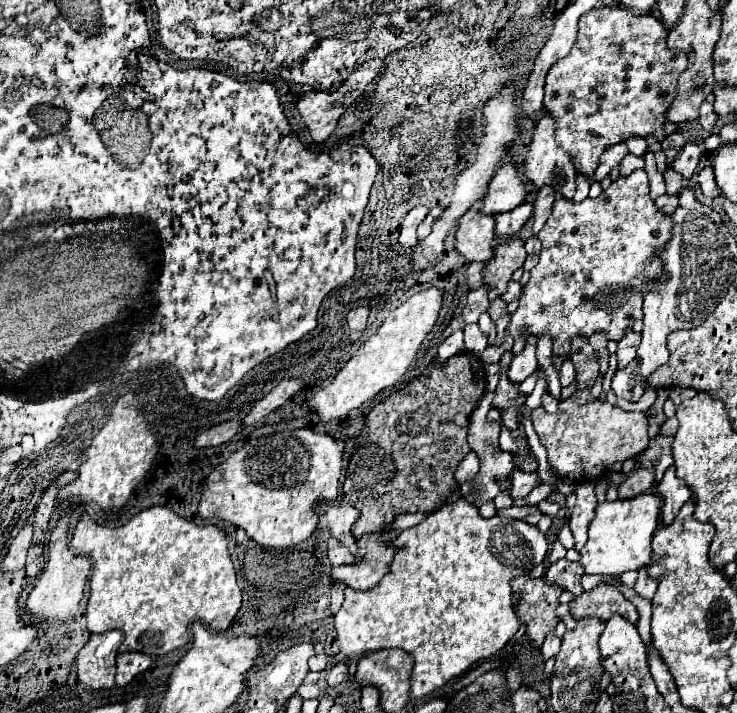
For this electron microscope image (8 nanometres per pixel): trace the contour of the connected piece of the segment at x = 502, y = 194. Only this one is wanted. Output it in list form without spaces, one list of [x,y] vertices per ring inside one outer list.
[[[500,165],[488,185],[486,195],[480,201],[480,213],[494,215],[494,213],[506,213],[514,207],[518,207],[526,197],[522,175],[510,165]]]

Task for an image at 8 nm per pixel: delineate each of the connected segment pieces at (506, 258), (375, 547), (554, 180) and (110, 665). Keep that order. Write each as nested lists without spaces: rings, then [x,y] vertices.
[[[508,241],[494,247],[494,257],[484,267],[484,283],[488,285],[488,299],[496,299],[506,291],[506,285],[512,277],[512,273],[522,267],[526,259],[524,243]]]
[[[378,533],[363,535],[358,546],[362,549],[361,560],[354,565],[332,567],[332,585],[346,585],[356,591],[368,591],[389,572],[394,547],[384,543]]]
[[[544,115],[536,127],[534,127],[534,133],[532,133],[532,141],[528,145],[528,153],[526,153],[526,159],[522,163],[522,173],[524,177],[534,185],[534,187],[544,187],[544,185],[550,185],[554,187],[556,193],[560,193],[564,199],[572,199],[574,193],[576,193],[576,169],[570,161],[570,157],[566,153],[562,153],[558,147],[556,147],[556,141],[554,141],[554,119],[550,115]]]
[[[106,631],[92,635],[80,649],[76,659],[76,673],[82,683],[92,689],[108,689],[114,685],[116,655],[122,643],[122,631]]]

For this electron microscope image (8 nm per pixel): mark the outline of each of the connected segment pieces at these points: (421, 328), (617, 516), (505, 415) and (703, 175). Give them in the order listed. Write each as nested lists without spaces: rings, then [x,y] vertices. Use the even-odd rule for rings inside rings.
[[[434,287],[416,293],[404,305],[394,309],[378,327],[374,335],[370,335],[360,349],[352,355],[350,361],[342,365],[338,375],[332,379],[330,387],[322,387],[308,399],[308,407],[316,411],[320,421],[332,421],[336,417],[346,417],[352,409],[360,407],[364,401],[372,399],[378,391],[392,387],[402,379],[408,365],[412,363],[422,339],[432,329],[438,319],[438,311],[442,307],[442,293]],[[330,399],[330,413],[326,413],[326,401]]]
[[[644,493],[632,499],[604,501],[596,507],[596,517],[588,527],[588,541],[580,551],[580,565],[584,574],[620,575],[624,571],[640,569],[652,561],[652,535],[658,527],[662,499],[654,493]]]
[[[504,367],[500,371],[500,383],[496,389],[496,397],[494,397],[494,407],[498,407],[502,411],[502,423],[510,425],[514,429],[514,417],[516,411],[522,409],[524,405],[524,397],[518,395],[519,384],[508,379],[508,367]]]
[[[710,165],[704,167],[704,169],[698,173],[696,179],[698,179],[700,191],[702,191],[704,197],[714,199],[714,197],[720,195],[720,189],[718,189],[718,185],[716,185],[716,181],[714,181],[714,173],[712,173],[712,167],[710,167]]]

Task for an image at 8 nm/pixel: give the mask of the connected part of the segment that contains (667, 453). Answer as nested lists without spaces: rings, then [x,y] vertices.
[[[656,435],[656,437],[650,441],[648,449],[640,455],[642,467],[650,467],[650,463],[658,463],[658,465],[654,465],[656,481],[660,481],[660,477],[664,475],[664,471],[672,465],[672,451],[670,451],[670,445],[672,445],[672,439],[670,439],[670,437]]]

